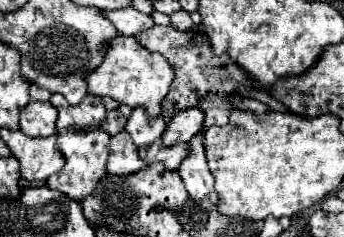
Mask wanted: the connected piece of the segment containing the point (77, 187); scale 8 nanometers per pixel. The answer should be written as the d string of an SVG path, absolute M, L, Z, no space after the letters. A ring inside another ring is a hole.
M100 128L82 134L74 134L72 130L66 134L58 134L58 148L66 158L66 166L58 174L52 174L46 180L46 186L50 186L52 190L60 190L62 194L74 198L76 202L82 202L86 196L90 196L96 190L98 182L106 176L106 160L110 154L108 146L110 146L110 136Z

